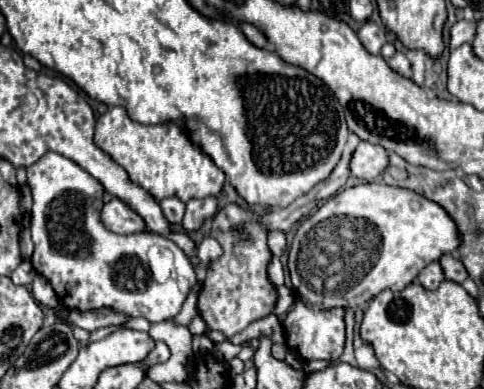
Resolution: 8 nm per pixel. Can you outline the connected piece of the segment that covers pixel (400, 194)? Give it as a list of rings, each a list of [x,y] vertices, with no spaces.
[[[357,184],[353,188],[345,188],[341,190],[339,194],[331,196],[325,204],[321,204],[317,208],[315,214],[311,214],[309,218],[305,218],[295,236],[293,236],[293,242],[291,242],[291,248],[289,248],[289,274],[291,274],[291,282],[293,282],[293,288],[297,292],[297,296],[309,304],[309,308],[313,308],[315,312],[321,312],[321,310],[329,310],[329,308],[347,308],[347,306],[361,306],[361,304],[367,304],[373,296],[377,296],[381,290],[403,290],[407,284],[411,284],[417,274],[421,272],[421,268],[425,268],[429,262],[435,262],[439,260],[443,254],[447,252],[453,252],[455,248],[459,246],[459,232],[457,232],[457,226],[455,222],[449,218],[449,214],[435,202],[423,198],[421,194],[415,194],[411,190],[405,190],[405,188],[393,188],[393,186],[387,186],[387,184]]]

